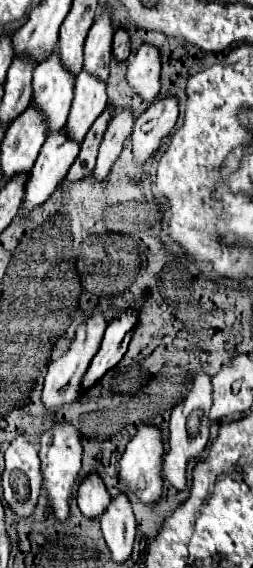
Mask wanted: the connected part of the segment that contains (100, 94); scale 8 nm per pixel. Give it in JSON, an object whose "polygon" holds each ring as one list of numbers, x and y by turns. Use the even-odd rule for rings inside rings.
{"polygon":[[80,72,76,78,74,88,74,100,66,124,66,136,74,140,76,144,84,142,84,136,88,134,88,128,92,122,104,112,106,108,106,84,96,80,94,76,88,76,88,72]]}

